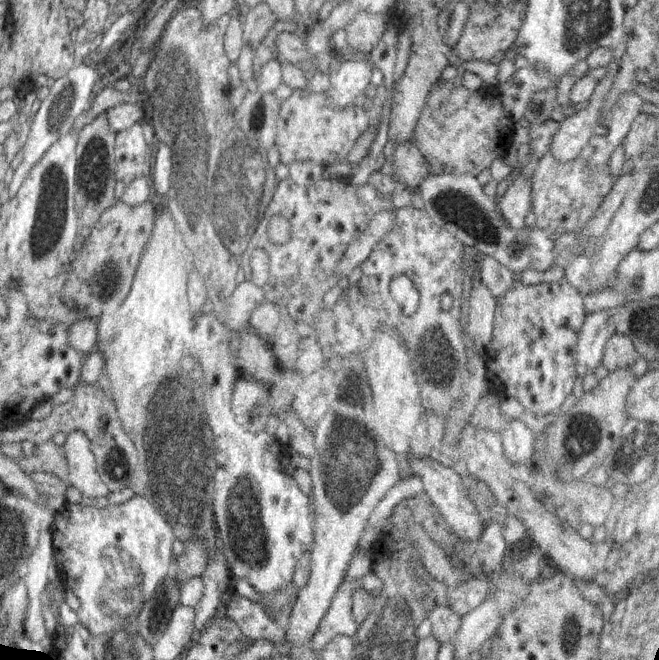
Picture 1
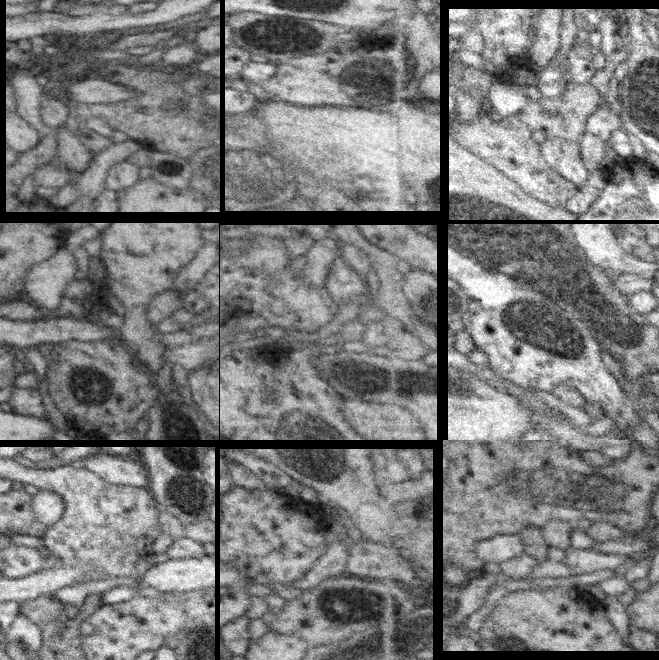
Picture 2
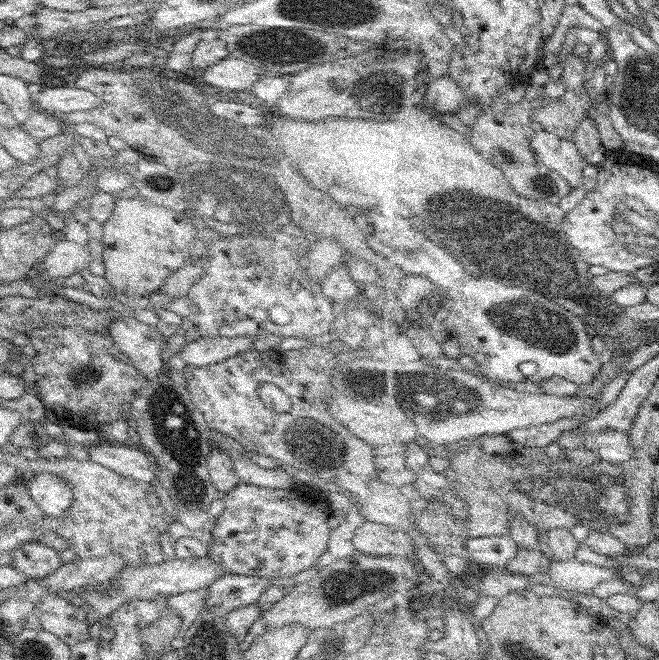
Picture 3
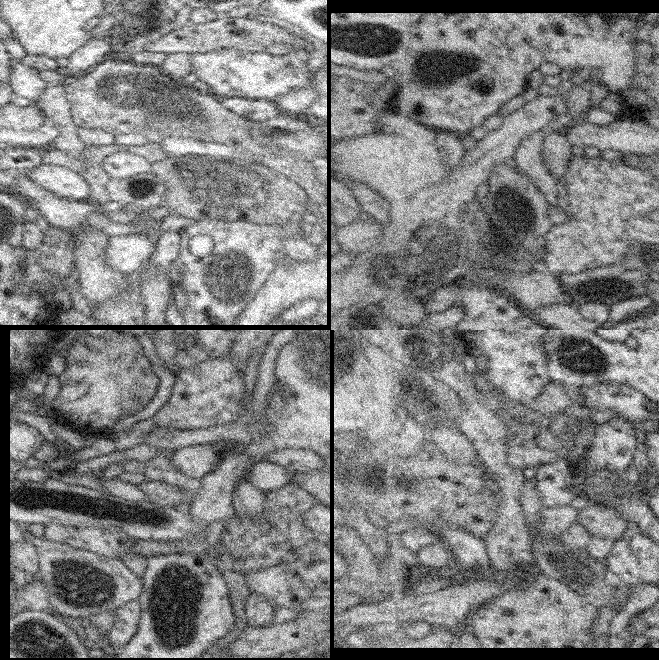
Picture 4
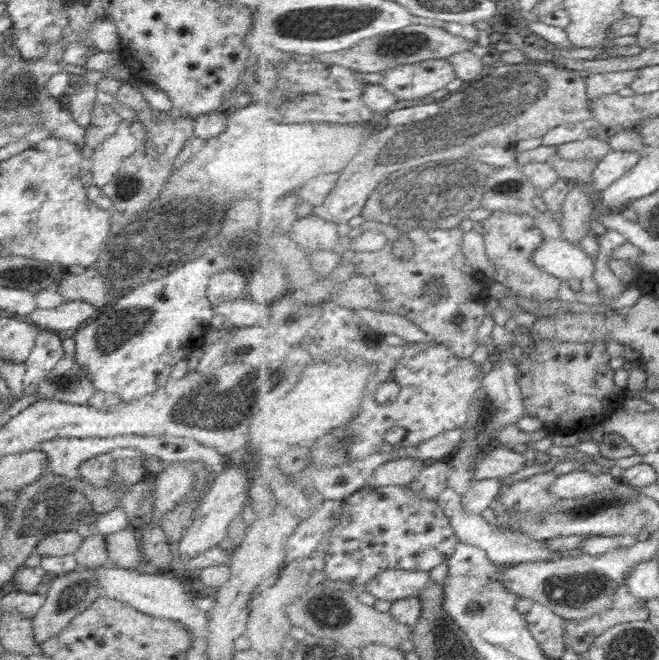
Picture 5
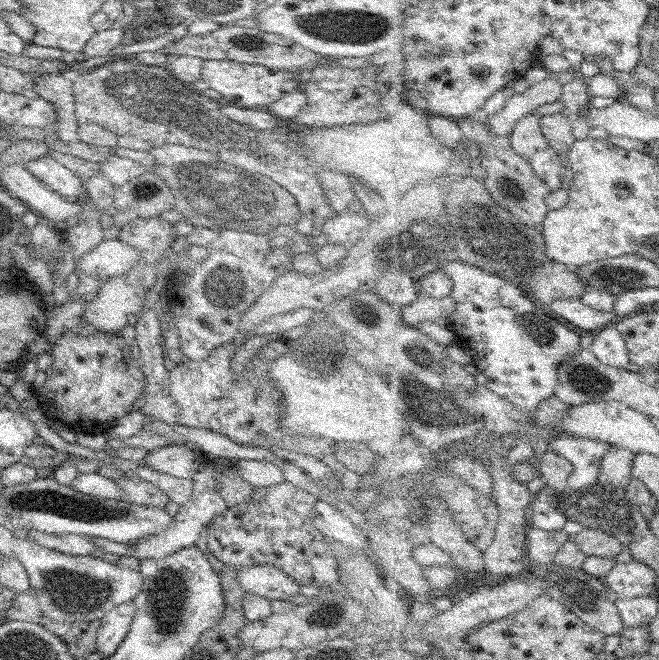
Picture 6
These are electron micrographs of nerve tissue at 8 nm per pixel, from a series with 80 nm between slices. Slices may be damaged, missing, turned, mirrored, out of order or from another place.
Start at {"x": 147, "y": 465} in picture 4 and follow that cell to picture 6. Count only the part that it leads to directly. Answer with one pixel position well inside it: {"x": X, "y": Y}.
{"x": 177, "y": 490}

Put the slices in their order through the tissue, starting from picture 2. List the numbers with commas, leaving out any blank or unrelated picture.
2, 3, 1, 5, 6, 4

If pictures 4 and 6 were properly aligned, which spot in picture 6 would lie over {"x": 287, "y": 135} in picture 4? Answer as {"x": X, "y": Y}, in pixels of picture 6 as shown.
{"x": 286, "y": 147}

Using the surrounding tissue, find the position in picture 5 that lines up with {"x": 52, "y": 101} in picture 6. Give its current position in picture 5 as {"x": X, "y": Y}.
{"x": 606, "y": 101}

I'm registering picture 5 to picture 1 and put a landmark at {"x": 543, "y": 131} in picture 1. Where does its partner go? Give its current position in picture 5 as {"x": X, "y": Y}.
{"x": 591, "y": 458}

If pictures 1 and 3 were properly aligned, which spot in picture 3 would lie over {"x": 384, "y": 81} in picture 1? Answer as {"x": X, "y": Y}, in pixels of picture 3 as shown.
{"x": 63, "y": 286}

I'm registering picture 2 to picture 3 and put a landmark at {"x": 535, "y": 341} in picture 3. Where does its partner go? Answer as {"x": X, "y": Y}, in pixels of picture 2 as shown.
{"x": 545, "y": 349}

